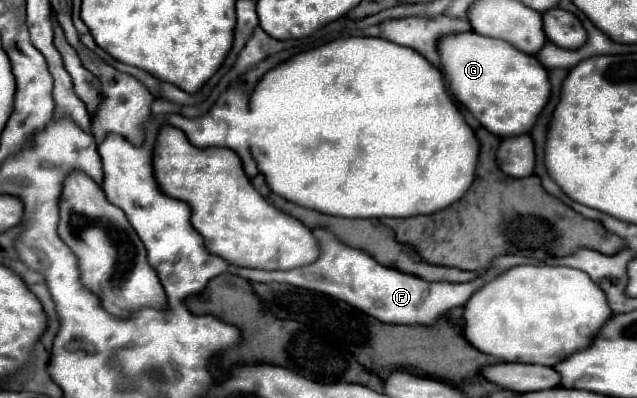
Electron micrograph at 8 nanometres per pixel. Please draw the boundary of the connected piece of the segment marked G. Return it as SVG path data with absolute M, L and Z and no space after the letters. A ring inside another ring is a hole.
M476 32L444 34L436 48L444 84L488 132L506 138L532 130L550 94L548 72L534 56L512 48L512 44L504 40L480 36Z

